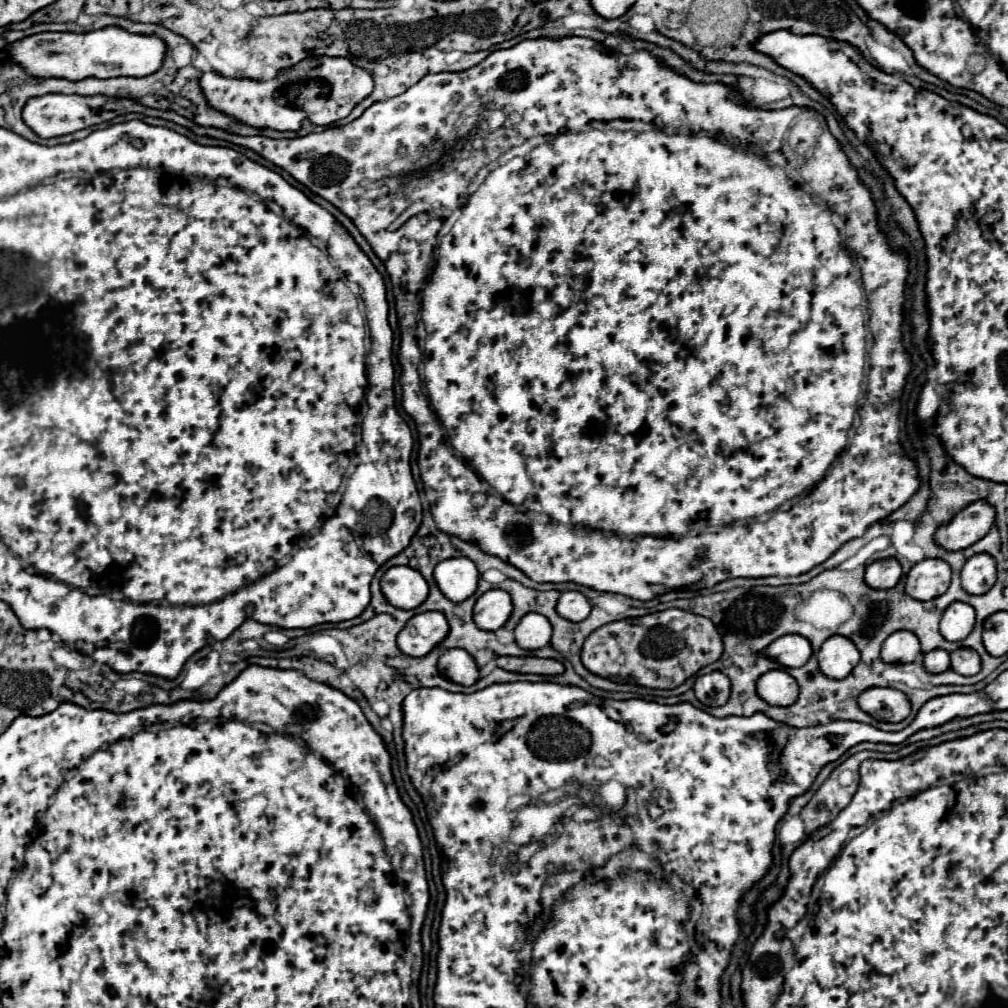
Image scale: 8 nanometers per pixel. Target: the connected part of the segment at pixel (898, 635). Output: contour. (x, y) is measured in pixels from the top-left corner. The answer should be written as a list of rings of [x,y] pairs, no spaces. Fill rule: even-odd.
[[[896,631],[882,643],[882,659],[886,663],[912,663],[920,653],[920,641],[912,631]]]

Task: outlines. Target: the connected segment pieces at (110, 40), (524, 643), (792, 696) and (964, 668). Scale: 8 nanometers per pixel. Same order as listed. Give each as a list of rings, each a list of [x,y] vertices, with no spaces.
[[[102,27],[88,33],[38,33],[16,41],[8,49],[12,61],[20,61],[34,77],[64,77],[80,81],[84,77],[146,77],[156,73],[166,57],[166,43],[156,35],[136,35],[122,27]]]
[[[526,613],[518,621],[514,629],[514,637],[522,649],[534,651],[548,645],[552,637],[552,625],[548,625],[548,619],[540,613]]]
[[[774,669],[758,679],[758,695],[770,705],[792,705],[798,699],[798,683],[788,671]]]
[[[960,647],[950,653],[952,659],[952,669],[960,675],[976,675],[980,671],[980,657],[974,649]]]

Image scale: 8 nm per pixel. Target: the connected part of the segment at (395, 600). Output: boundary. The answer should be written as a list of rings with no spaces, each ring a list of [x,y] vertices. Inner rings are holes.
[[[390,567],[380,587],[386,601],[398,609],[416,609],[428,597],[428,583],[412,567]]]

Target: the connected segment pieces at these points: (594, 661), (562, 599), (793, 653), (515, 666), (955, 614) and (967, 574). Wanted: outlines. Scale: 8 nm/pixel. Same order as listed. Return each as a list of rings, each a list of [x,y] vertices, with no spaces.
[[[682,609],[622,619],[592,631],[582,645],[582,663],[600,677],[652,689],[674,689],[722,655],[722,641],[710,619]]]
[[[564,591],[558,597],[556,613],[568,621],[584,621],[590,613],[590,601],[578,591]]]
[[[784,635],[772,641],[762,651],[762,655],[780,663],[782,667],[800,667],[810,659],[812,647],[810,647],[810,641],[800,635]]]
[[[496,657],[500,669],[512,673],[536,673],[536,675],[560,675],[564,665],[556,659],[538,659],[538,657]]]
[[[956,601],[944,611],[940,621],[940,633],[946,641],[962,641],[972,633],[974,619],[976,619],[974,607]]]
[[[978,553],[972,555],[960,573],[962,587],[970,595],[982,595],[990,591],[996,583],[996,559],[988,553]]]

